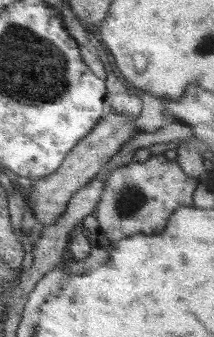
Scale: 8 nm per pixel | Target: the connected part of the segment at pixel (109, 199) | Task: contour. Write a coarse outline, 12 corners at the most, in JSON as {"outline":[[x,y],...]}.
{"outline":[[165,154],[103,183],[94,215],[113,242],[159,234],[198,179]]}

